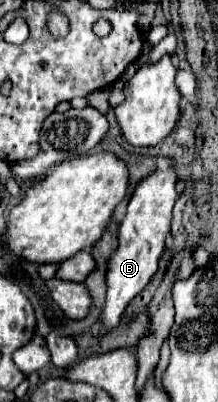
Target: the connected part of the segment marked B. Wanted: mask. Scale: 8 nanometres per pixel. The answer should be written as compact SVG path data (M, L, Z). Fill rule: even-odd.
M157 170L145 180L141 180L135 188L135 194L129 200L125 218L119 224L119 246L107 260L107 294L105 304L101 312L101 332L113 330L113 326L119 326L121 314L129 306L129 302L151 282L153 274L157 272L159 256L165 248L165 238L171 232L171 220L173 220L173 204L177 200L177 176L173 170Z

